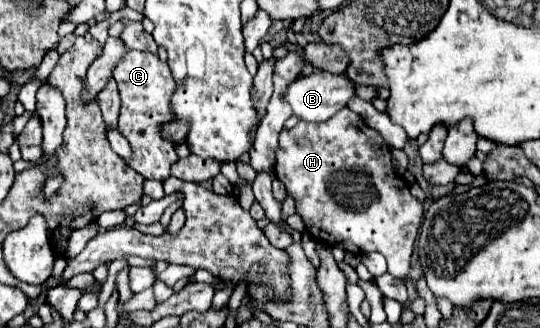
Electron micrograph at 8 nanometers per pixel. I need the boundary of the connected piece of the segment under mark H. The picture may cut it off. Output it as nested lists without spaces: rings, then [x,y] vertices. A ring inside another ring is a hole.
[[[344,107],[324,123],[300,121],[296,127],[284,129],[280,133],[280,143],[276,149],[274,173],[284,183],[286,193],[294,197],[296,213],[306,223],[312,239],[358,255],[378,251],[386,257],[387,272],[396,281],[404,281],[408,277],[424,207],[418,199],[412,197],[408,183],[396,175],[390,161],[388,145],[384,143],[380,133],[370,129],[358,113]]]

